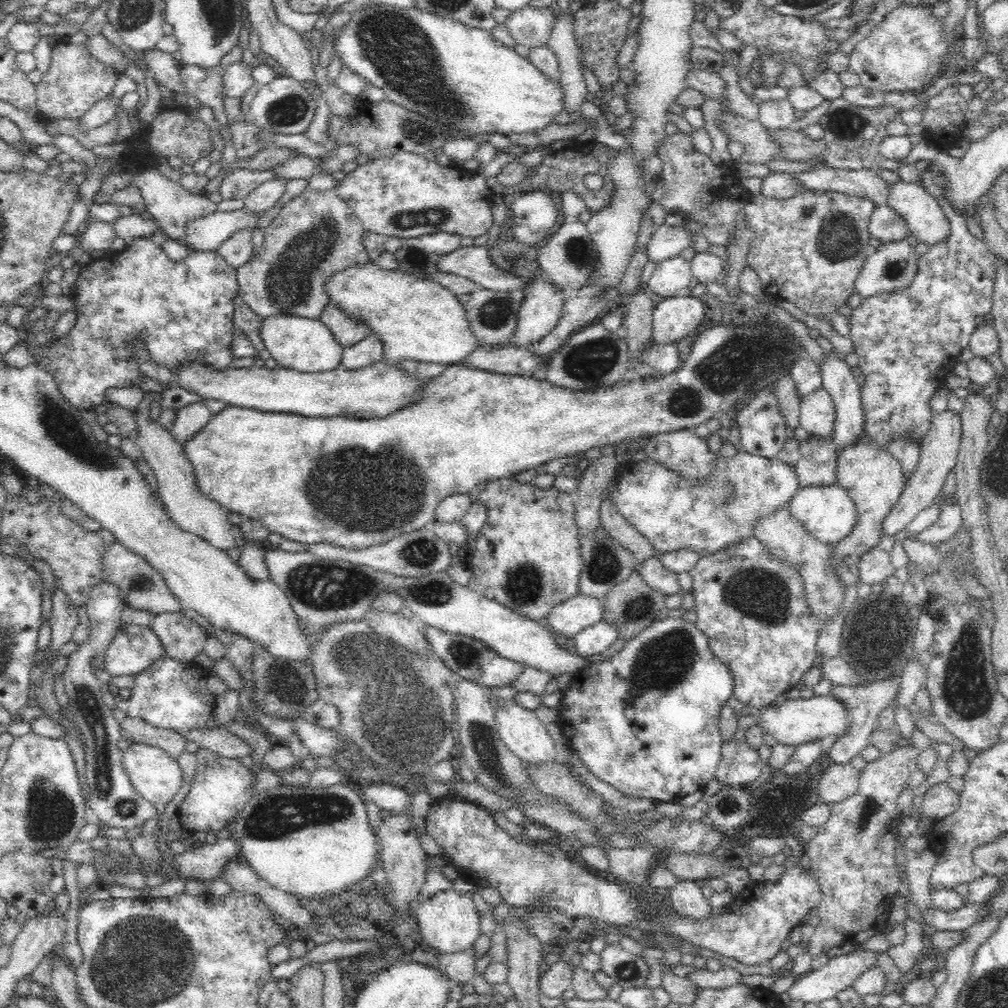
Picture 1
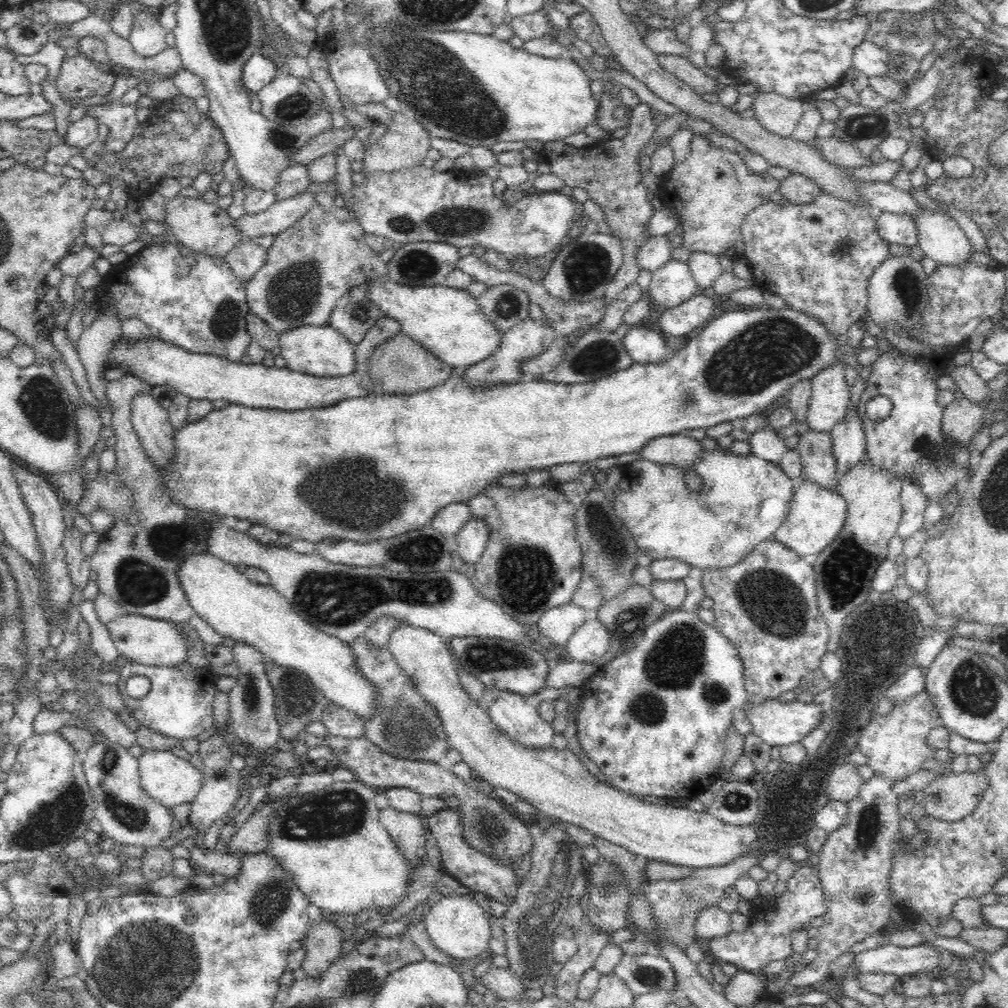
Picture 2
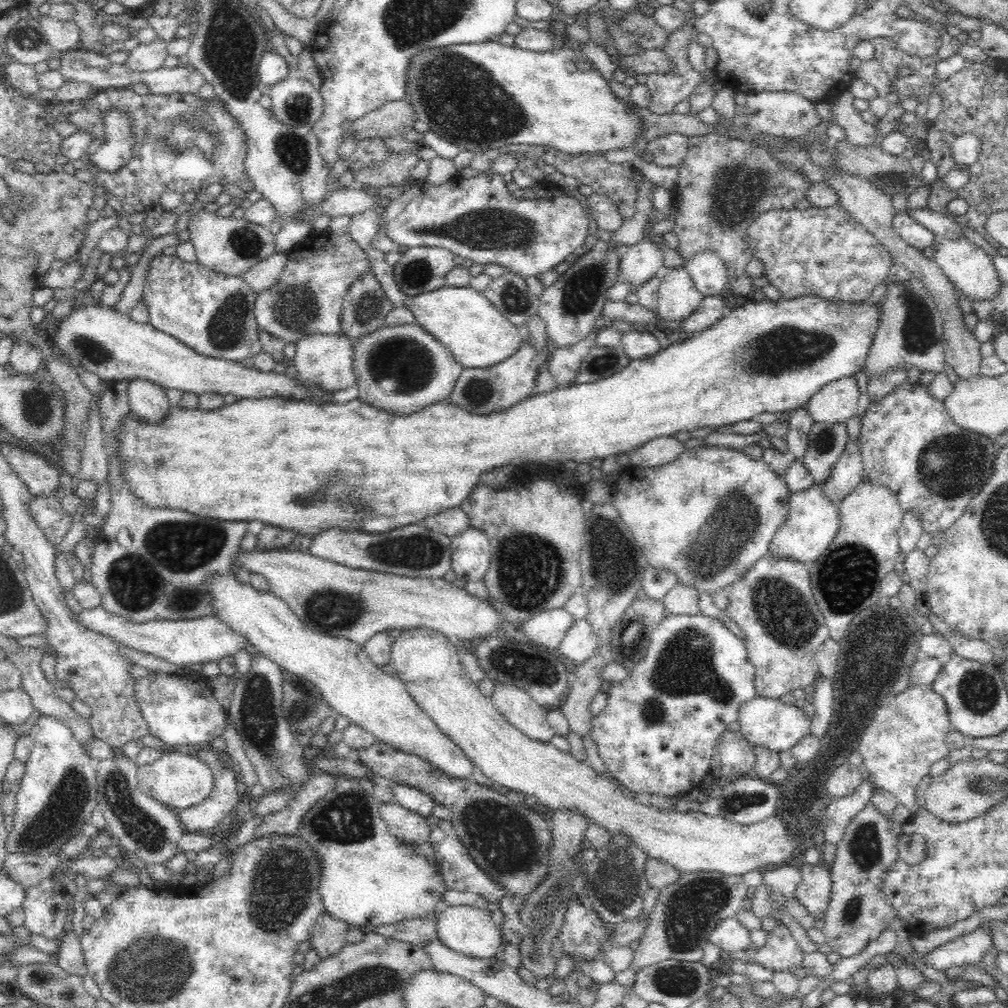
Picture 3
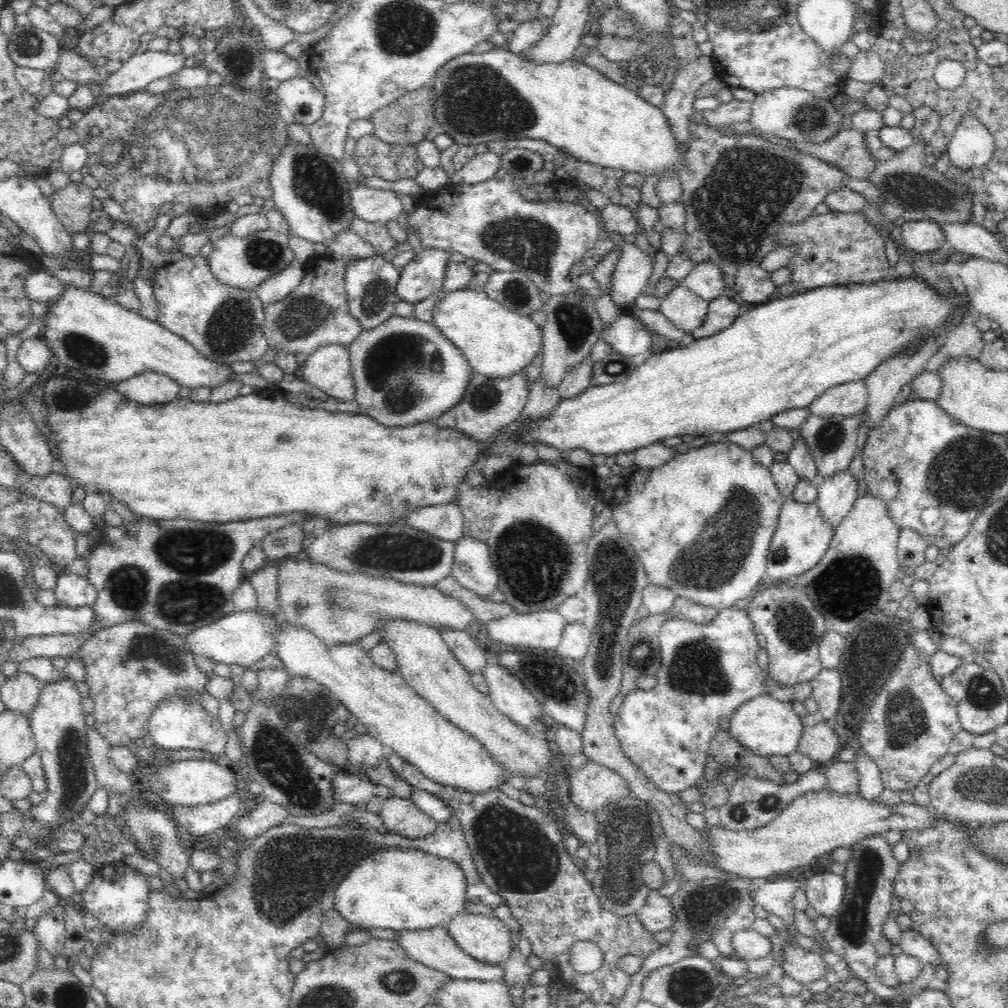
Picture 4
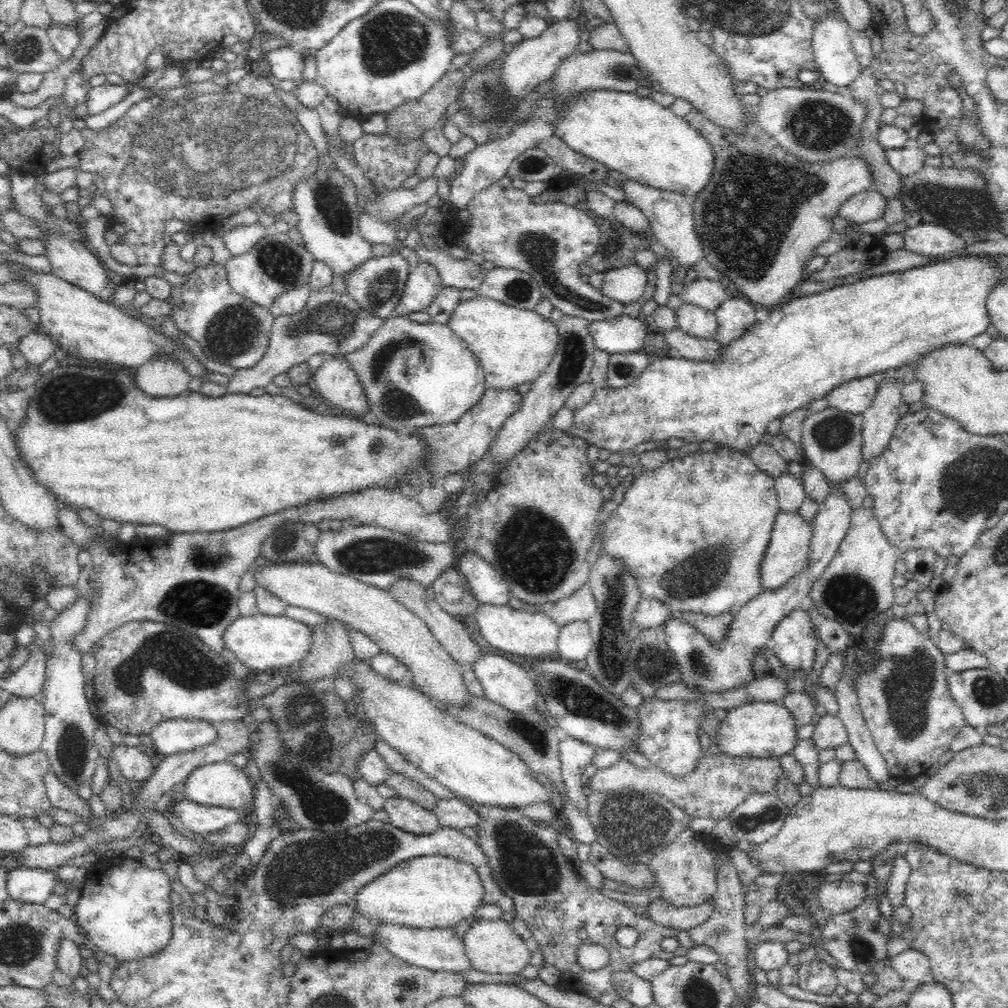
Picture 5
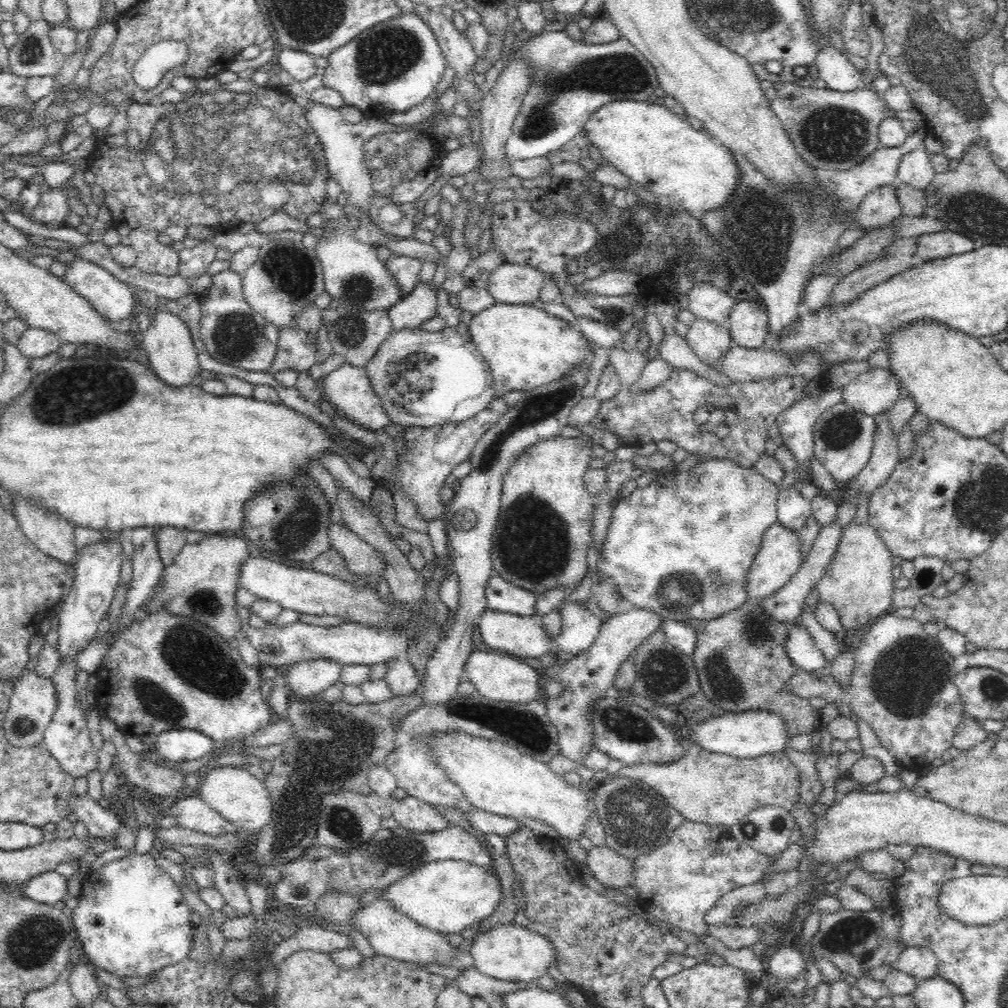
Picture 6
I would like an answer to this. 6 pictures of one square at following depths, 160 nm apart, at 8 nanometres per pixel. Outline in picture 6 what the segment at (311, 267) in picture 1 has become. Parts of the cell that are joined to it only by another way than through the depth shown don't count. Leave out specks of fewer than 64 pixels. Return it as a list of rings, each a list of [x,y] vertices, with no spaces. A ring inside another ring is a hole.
[[[342,306],[332,310],[328,307],[321,313],[321,322],[327,326],[327,337],[331,341],[333,352],[342,356],[346,363],[358,368],[365,368],[377,355],[380,346],[393,333],[386,311],[362,312]],[[280,329],[277,355],[270,372],[281,370],[307,371],[316,363],[314,345],[302,329]]]

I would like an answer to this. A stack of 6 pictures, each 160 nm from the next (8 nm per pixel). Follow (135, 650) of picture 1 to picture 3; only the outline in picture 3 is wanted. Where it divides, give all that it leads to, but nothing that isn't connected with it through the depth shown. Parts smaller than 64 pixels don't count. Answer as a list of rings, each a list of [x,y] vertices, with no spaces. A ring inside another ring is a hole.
[[[96,606],[92,609],[82,609],[74,616],[77,622],[80,622],[80,625],[87,630],[108,634],[124,647],[153,654],[180,667],[218,663],[228,656],[234,658],[235,654],[242,650],[247,651],[247,647],[250,646],[250,641],[246,637],[234,631],[230,625],[214,615],[188,621],[166,620],[166,622],[150,622],[150,624],[133,624],[122,616],[109,614],[102,606]]]

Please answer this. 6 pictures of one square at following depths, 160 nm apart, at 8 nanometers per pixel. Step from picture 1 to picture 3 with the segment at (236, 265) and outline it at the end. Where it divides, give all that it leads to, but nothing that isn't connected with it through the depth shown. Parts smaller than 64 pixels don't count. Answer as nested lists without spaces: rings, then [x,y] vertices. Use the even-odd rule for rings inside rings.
[[[278,253],[276,256],[261,260],[241,277],[258,296],[280,282],[282,273],[287,269],[287,257],[286,253]]]

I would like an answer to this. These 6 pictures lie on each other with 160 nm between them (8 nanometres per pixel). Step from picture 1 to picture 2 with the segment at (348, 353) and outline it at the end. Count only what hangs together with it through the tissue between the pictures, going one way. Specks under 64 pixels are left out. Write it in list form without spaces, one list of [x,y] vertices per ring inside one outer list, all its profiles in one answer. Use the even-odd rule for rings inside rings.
[[[382,316],[376,319],[374,326],[368,330],[366,336],[355,346],[355,370],[358,372],[366,371],[368,364],[368,354],[388,340],[390,336],[396,336],[401,332],[401,322],[389,316]]]

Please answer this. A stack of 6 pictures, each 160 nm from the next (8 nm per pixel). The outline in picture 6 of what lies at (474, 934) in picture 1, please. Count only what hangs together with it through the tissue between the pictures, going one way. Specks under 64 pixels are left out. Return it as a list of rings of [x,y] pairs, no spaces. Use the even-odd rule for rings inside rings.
[[[514,923],[480,933],[473,940],[471,955],[475,968],[482,974],[504,982],[522,982],[531,986],[532,983],[536,985],[539,978],[548,975],[549,968],[557,968],[558,964],[557,952],[550,940]]]

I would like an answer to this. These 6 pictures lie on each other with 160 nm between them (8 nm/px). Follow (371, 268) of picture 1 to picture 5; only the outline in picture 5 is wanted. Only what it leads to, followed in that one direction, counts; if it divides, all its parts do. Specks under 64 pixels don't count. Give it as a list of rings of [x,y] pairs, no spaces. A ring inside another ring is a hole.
[[[480,296],[461,301],[447,324],[477,357],[485,372],[487,386],[500,391],[532,384],[544,376],[561,339],[556,323],[550,318],[544,318],[534,310],[512,307]]]

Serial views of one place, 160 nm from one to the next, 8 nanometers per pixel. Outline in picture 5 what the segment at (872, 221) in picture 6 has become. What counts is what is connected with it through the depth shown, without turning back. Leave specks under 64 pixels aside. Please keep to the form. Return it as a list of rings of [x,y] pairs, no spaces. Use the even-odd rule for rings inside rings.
[[[877,190],[864,191],[849,198],[842,206],[839,216],[851,224],[864,224],[883,218],[887,199]]]

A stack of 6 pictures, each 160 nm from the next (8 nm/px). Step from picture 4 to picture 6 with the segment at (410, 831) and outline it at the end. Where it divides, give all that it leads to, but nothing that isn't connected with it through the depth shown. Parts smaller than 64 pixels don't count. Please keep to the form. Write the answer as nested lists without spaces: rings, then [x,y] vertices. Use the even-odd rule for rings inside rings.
[[[411,796],[393,798],[391,805],[394,820],[400,827],[409,831],[435,833],[450,824],[436,807]]]

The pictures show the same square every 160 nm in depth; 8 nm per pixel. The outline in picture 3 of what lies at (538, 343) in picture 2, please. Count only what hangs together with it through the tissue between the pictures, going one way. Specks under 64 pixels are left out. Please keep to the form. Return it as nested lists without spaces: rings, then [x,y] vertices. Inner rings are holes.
[[[526,341],[516,354],[496,366],[464,369],[449,401],[454,406],[476,415],[490,415],[515,407],[534,393],[538,370],[549,356],[548,353],[536,353],[532,344]]]

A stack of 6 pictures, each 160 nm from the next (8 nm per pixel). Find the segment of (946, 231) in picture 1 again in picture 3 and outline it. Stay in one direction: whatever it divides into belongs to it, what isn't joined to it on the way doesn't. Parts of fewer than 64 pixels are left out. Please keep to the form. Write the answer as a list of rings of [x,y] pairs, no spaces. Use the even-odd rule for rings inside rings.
[[[938,240],[935,242],[938,252],[933,259],[943,268],[946,276],[953,282],[955,288],[960,290],[966,300],[975,303],[976,301],[993,301],[999,297],[1001,290],[1007,286],[1000,279],[998,271],[994,266],[993,258],[981,250],[976,244],[969,240]]]

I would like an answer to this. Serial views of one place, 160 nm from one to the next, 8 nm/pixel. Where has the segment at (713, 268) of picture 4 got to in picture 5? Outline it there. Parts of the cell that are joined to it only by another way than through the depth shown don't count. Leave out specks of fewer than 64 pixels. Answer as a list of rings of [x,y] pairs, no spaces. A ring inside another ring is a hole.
[[[696,280],[690,284],[687,282],[680,296],[685,303],[714,313],[730,297],[724,288],[726,286],[722,286],[716,280]]]

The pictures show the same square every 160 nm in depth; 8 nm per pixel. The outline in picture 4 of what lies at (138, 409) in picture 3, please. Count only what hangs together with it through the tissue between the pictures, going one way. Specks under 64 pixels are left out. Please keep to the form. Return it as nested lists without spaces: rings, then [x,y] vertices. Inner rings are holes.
[[[153,370],[140,372],[115,386],[128,400],[144,406],[156,406],[176,400],[181,390],[181,386],[174,379],[170,379],[170,376]]]

